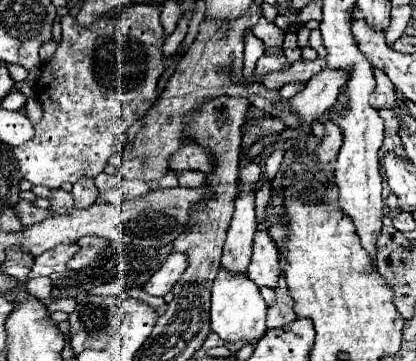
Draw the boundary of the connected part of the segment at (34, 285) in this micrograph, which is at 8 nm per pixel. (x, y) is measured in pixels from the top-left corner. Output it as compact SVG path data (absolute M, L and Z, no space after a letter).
M40 276L40 278L34 278L28 282L28 292L34 298L46 300L50 296L50 290L52 290L52 284L50 284L50 278L46 278L46 276Z

